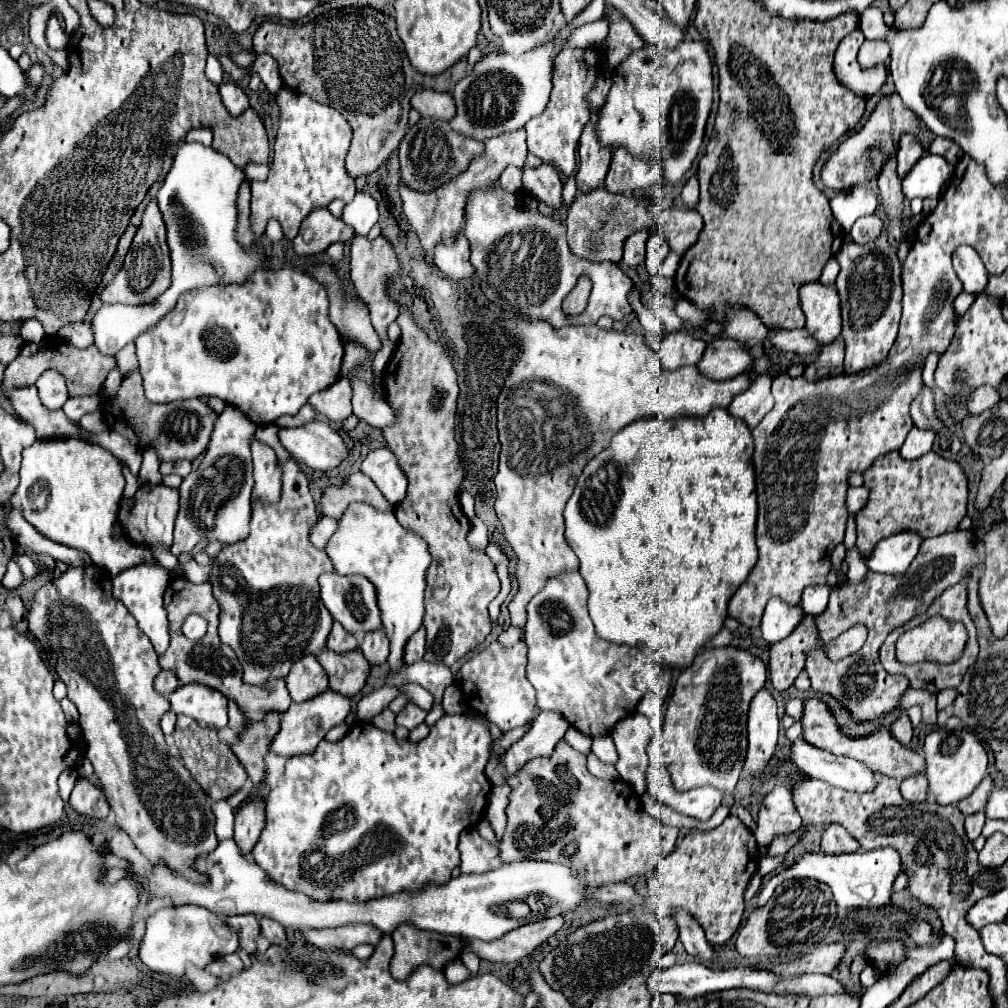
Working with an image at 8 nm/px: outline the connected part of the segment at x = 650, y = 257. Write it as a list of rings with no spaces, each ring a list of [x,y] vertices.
[[[659,230],[651,232],[651,236],[649,236],[649,240],[647,240],[647,258],[645,258],[645,266],[647,266],[647,272],[649,272],[651,276],[657,274],[659,266],[663,264],[665,256],[667,256],[669,252],[671,252],[671,248],[669,248],[669,244],[665,242],[663,234],[661,234]]]

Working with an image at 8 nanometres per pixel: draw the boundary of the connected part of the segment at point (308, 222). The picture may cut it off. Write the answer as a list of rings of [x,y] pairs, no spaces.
[[[327,208],[313,210],[303,220],[299,234],[293,240],[293,250],[299,256],[315,256],[325,252],[333,242],[349,242],[355,236],[355,230],[341,220],[341,216],[333,216]]]

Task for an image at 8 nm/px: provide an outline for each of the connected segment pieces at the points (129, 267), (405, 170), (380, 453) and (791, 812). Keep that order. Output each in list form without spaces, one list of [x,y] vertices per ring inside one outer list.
[[[149,202],[145,208],[141,228],[133,238],[133,244],[125,256],[123,268],[115,274],[111,284],[107,284],[101,292],[103,304],[141,304],[151,302],[159,294],[163,294],[171,284],[171,260],[169,260],[169,248],[165,242],[165,224],[161,218],[161,212],[157,210],[157,202]]]
[[[421,118],[415,126],[409,126],[401,146],[401,180],[407,188],[417,192],[433,192],[445,186],[451,178],[457,178],[469,168],[469,162],[477,156],[483,156],[485,146],[473,138],[465,138],[451,130],[449,122],[435,118]]]
[[[389,448],[371,450],[361,464],[361,472],[367,474],[383,496],[391,504],[399,504],[407,494],[407,474],[399,466],[397,456]]]
[[[775,786],[761,804],[759,810],[759,820],[757,820],[757,830],[755,838],[759,846],[771,844],[773,836],[793,832],[801,826],[801,816],[795,810],[791,790],[785,786]]]

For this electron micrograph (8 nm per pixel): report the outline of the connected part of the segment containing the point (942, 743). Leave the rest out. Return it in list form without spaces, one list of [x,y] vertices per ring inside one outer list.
[[[933,730],[925,738],[925,760],[927,760],[927,792],[929,798],[937,804],[957,804],[963,798],[971,796],[971,792],[979,786],[979,782],[987,774],[987,752],[981,742],[967,730]]]

